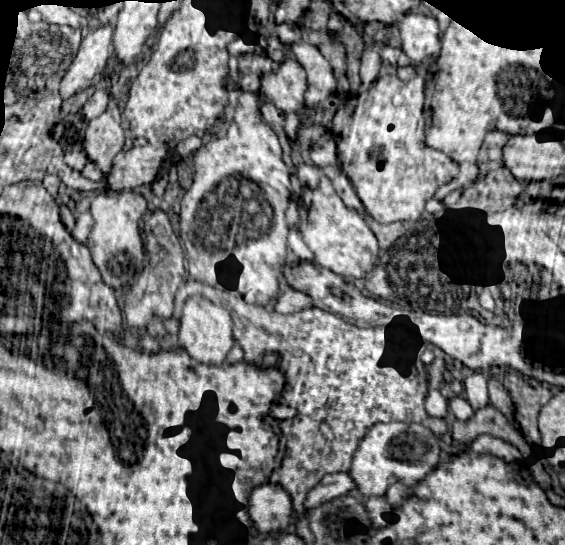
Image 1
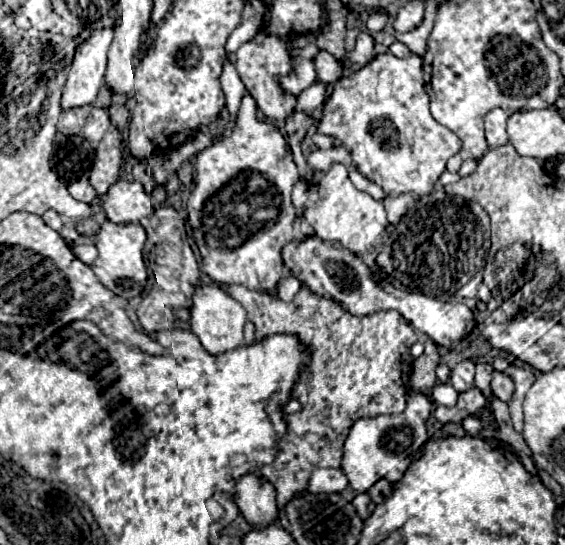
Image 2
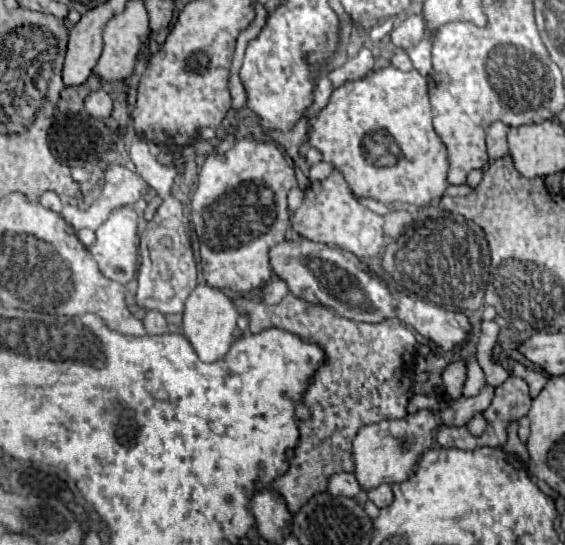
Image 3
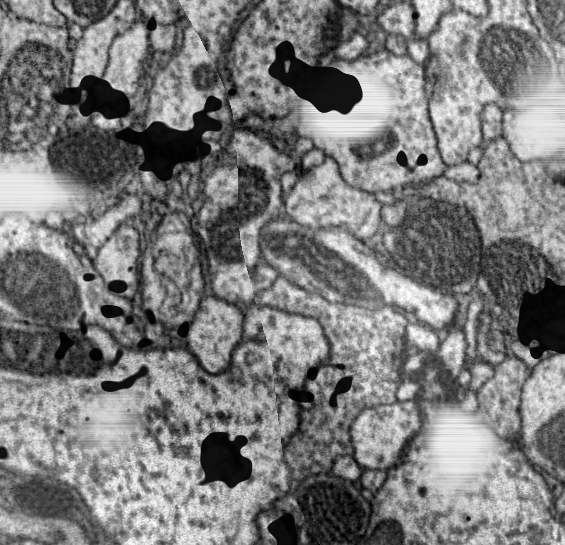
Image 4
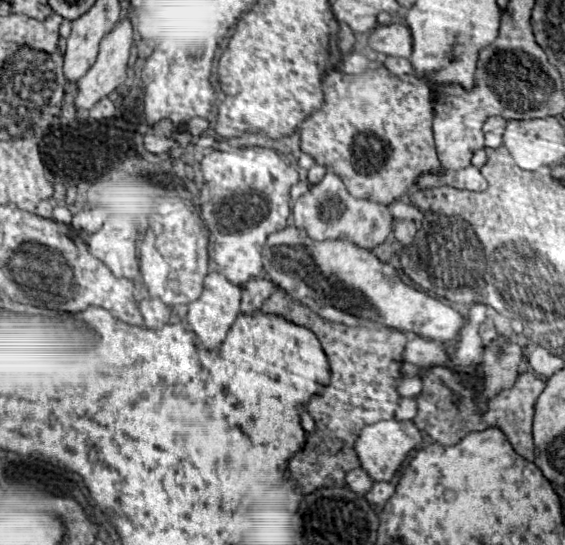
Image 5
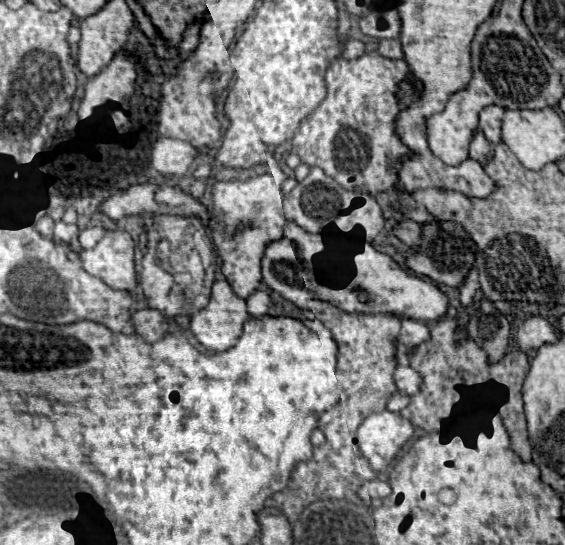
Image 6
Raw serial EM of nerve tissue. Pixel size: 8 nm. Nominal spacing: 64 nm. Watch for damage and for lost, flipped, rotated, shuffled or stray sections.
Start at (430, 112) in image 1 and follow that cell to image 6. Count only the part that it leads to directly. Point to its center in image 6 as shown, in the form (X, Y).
(509, 70)

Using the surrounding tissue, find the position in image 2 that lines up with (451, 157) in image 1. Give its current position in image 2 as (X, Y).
(457, 133)

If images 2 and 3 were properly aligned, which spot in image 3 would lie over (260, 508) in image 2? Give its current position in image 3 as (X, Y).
(275, 519)

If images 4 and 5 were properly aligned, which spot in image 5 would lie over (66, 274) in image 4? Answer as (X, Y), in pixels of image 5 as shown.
(63, 258)

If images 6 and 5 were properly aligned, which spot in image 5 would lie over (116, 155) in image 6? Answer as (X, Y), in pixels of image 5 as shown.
(107, 142)

